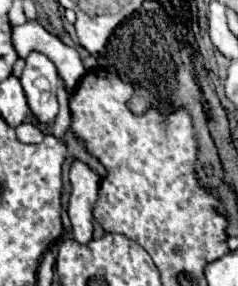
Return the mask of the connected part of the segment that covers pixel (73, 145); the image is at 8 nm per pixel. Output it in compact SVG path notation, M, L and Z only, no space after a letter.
M69 129L66 131L65 134L65 142L68 150L68 156L66 156L66 159L62 166L63 190L62 190L62 198L61 198L61 204L62 204L61 220L65 231L70 231L71 223L67 214L67 206L71 192L69 170L70 170L70 166L72 165L72 162L76 159L79 159L82 162L87 163L88 166L90 166L90 168L93 171L97 171L96 173L101 178L104 178L106 176L107 171L96 158L92 157L90 154L86 152L82 142L80 142L80 140L78 140L76 137L74 137L74 135L69 131Z

